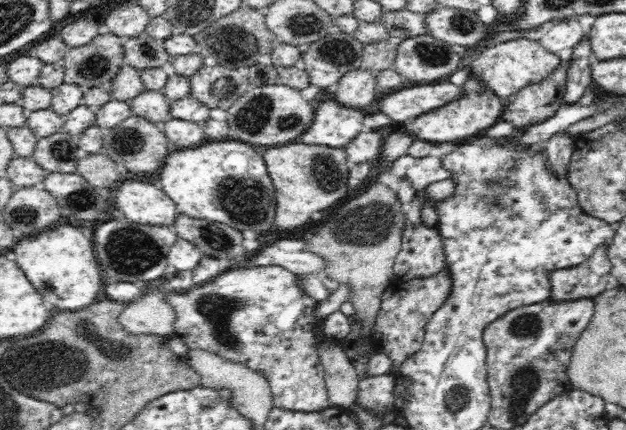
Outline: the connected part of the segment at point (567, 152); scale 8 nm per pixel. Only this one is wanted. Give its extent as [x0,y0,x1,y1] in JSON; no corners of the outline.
[542,131,574,177]

